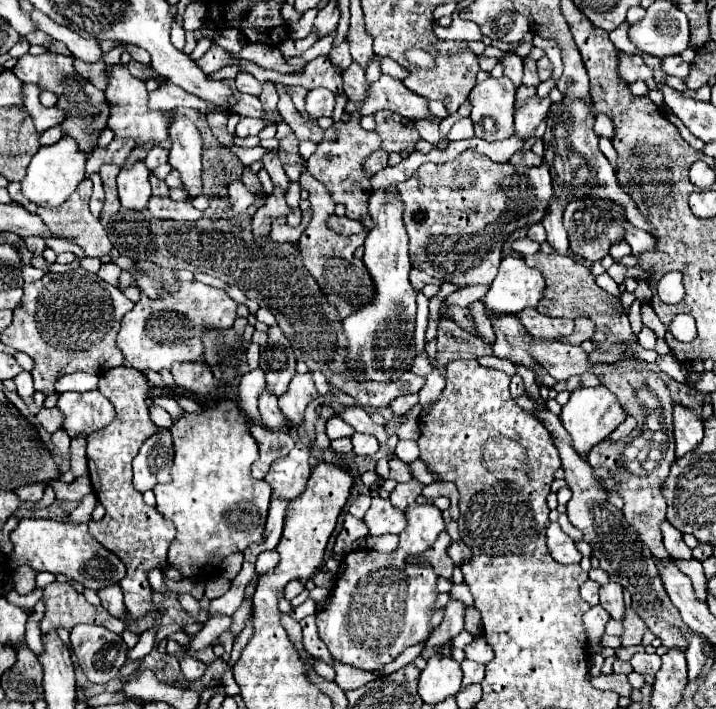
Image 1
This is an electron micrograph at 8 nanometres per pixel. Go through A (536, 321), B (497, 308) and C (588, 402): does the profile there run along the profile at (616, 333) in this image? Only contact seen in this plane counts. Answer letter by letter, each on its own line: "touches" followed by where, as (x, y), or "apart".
A: touches (552, 316)
B: touches (542, 276)
C: apart

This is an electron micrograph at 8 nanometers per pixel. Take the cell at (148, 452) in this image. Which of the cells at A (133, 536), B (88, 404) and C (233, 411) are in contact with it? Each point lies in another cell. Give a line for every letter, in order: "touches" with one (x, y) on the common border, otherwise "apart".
A: touches (132, 461)
B: apart
C: touches (172, 462)

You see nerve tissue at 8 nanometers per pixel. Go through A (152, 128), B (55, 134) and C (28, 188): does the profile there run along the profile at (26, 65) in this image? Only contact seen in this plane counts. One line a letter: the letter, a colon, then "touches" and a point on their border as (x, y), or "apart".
A: touches (109, 106)
B: touches (61, 130)
C: touches (76, 144)

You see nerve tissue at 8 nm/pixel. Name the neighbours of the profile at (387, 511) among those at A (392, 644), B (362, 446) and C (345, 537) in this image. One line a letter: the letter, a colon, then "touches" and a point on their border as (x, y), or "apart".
A: touches (406, 523)
B: apart
C: touches (366, 525)

